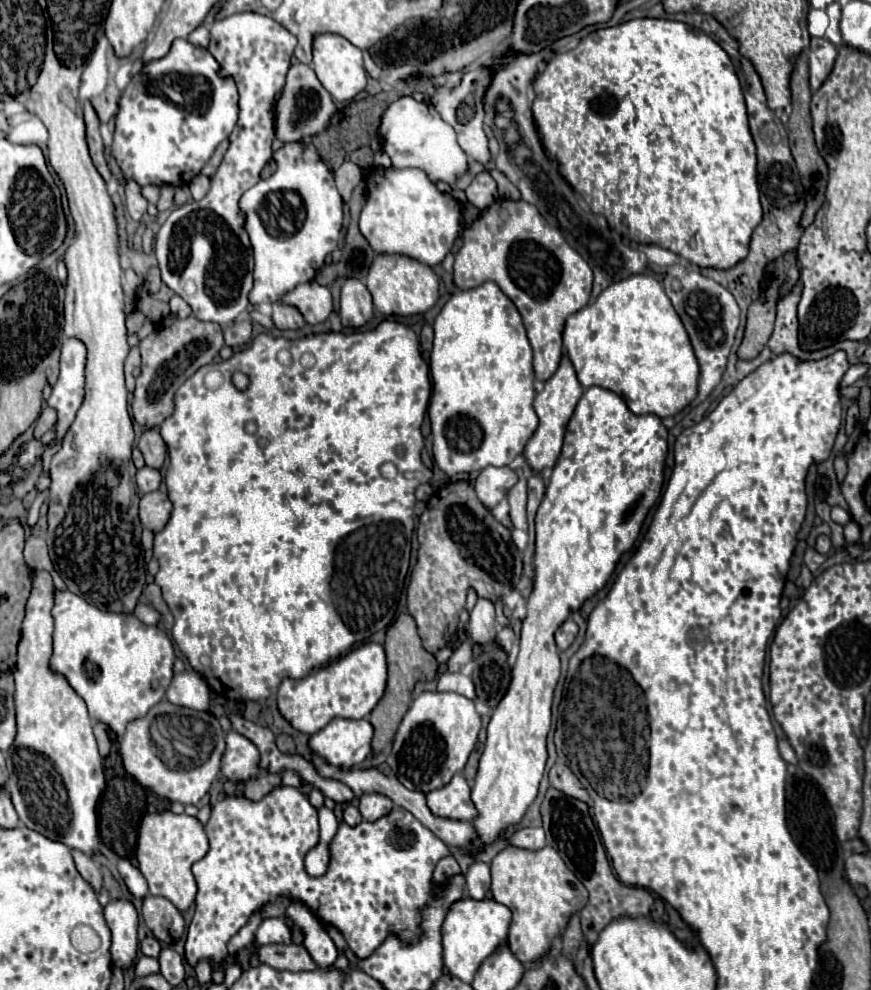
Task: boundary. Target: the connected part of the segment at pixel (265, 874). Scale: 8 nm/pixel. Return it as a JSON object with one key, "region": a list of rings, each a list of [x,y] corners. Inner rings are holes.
{"region":[[[291,786],[274,789],[264,795],[262,801],[218,801],[212,809],[210,821],[206,823],[206,833],[210,839],[210,851],[192,867],[198,883],[198,895],[196,911],[186,935],[186,961],[190,965],[196,965],[200,959],[212,959],[218,965],[228,955],[226,943],[242,925],[246,925],[252,911],[258,911],[278,895],[302,901],[322,921],[338,927],[358,959],[370,957],[388,933],[396,933],[402,941],[416,941],[420,937],[420,909],[426,905],[432,887],[432,871],[440,857],[450,855],[448,845],[442,843],[428,827],[424,827],[406,809],[394,807],[390,815],[378,819],[376,823],[362,821],[354,829],[342,823],[336,837],[330,841],[328,871],[322,877],[310,877],[304,871],[304,857],[318,845],[318,813],[310,801]]]}

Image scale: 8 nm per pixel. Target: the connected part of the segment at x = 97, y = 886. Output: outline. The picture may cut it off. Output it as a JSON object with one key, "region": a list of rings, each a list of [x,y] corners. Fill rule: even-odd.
{"region":[[[72,851],[72,857],[74,857],[74,863],[76,863],[78,873],[90,883],[90,887],[96,893],[100,893],[100,889],[102,889],[102,873],[100,873],[98,863],[92,857],[84,855],[82,851]]]}

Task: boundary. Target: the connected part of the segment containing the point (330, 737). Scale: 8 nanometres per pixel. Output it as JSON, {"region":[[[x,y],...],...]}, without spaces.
{"region":[[[332,719],[322,731],[314,733],[308,741],[308,747],[326,763],[352,769],[360,765],[370,755],[372,725],[366,719]]]}

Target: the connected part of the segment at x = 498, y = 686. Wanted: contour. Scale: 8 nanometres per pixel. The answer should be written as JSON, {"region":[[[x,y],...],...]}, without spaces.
{"region":[[[496,641],[472,643],[474,661],[480,665],[478,675],[472,675],[476,685],[476,701],[488,705],[492,711],[502,701],[510,687],[510,667],[508,655],[498,647]]]}

